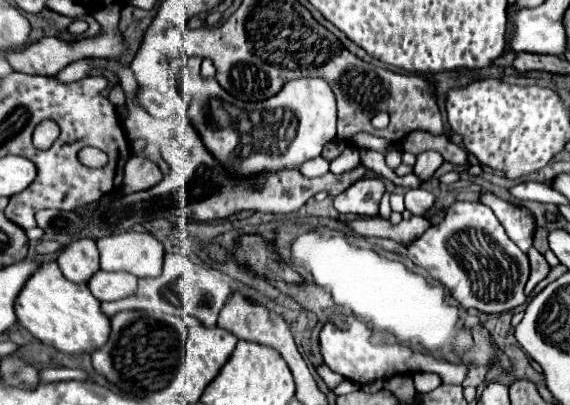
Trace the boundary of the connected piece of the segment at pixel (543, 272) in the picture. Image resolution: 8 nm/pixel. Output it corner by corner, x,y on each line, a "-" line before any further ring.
532,247
528,251
528,259
530,259
530,279
526,283
526,295
530,295
530,291
536,287
536,283
542,281
548,275
548,271
550,271
550,265
546,263
544,255
538,249

